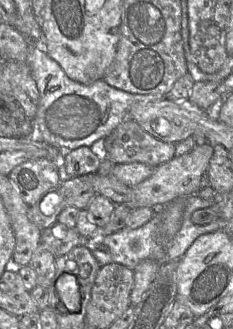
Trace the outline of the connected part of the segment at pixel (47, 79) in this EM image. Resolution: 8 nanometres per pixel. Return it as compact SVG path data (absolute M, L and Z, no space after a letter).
M43 42L43 48L38 48L35 45L30 44L30 53L27 59L27 64L30 67L31 70L31 74L33 79L35 80L36 84L37 84L37 88L39 90L39 94L40 94L40 98L39 98L39 102L38 102L38 108L37 108L37 112L36 112L36 116L33 120L33 132L35 136L39 136L39 138L41 138L44 142L59 148L61 150L62 153L68 153L72 150L75 150L79 147L82 146L87 146L87 147L91 147L96 141L98 141L99 139L105 139L107 136L110 135L110 133L112 133L112 131L126 118L128 117L128 111L129 108L136 103L139 102L154 102L154 101L158 101L161 100L162 97L166 97L166 95L156 95L156 94L134 94L134 93L129 93L120 89L117 89L115 87L110 86L109 84L106 83L105 80L99 79L96 82L94 82L91 85L85 85L82 83L79 83L77 81L72 80L71 78L69 78L67 76L67 74L64 72L64 70L62 69L62 67L59 65L59 63L57 61L55 61L54 59L52 59L47 52L44 50L44 42Z

